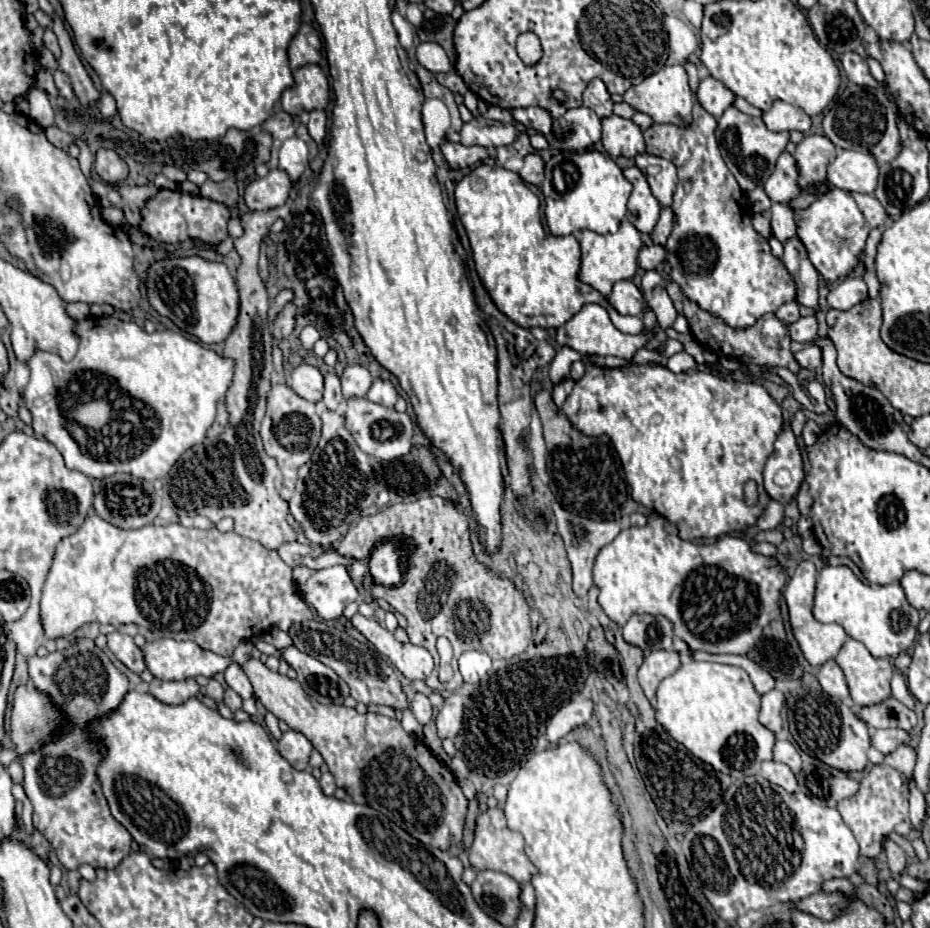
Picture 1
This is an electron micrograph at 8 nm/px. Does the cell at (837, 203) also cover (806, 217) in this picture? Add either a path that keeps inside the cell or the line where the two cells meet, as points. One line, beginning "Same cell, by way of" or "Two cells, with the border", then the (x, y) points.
Same cell, by way of (824, 213)

